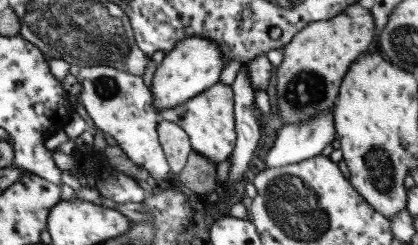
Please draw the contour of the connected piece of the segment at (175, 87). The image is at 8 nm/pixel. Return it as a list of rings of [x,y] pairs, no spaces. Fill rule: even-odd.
[[[190,36],[181,39],[164,53],[160,64],[156,65],[150,83],[150,97],[153,108],[158,112],[184,104],[218,82],[219,72],[224,67],[218,44],[208,38]]]

